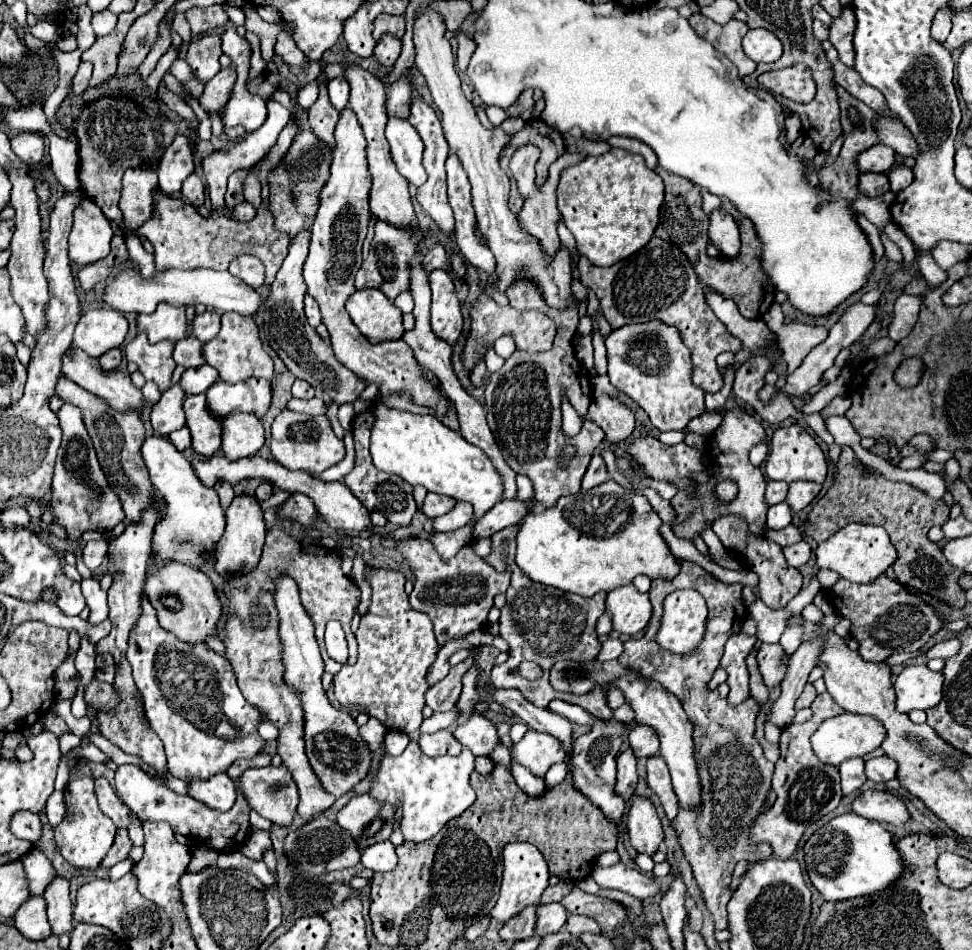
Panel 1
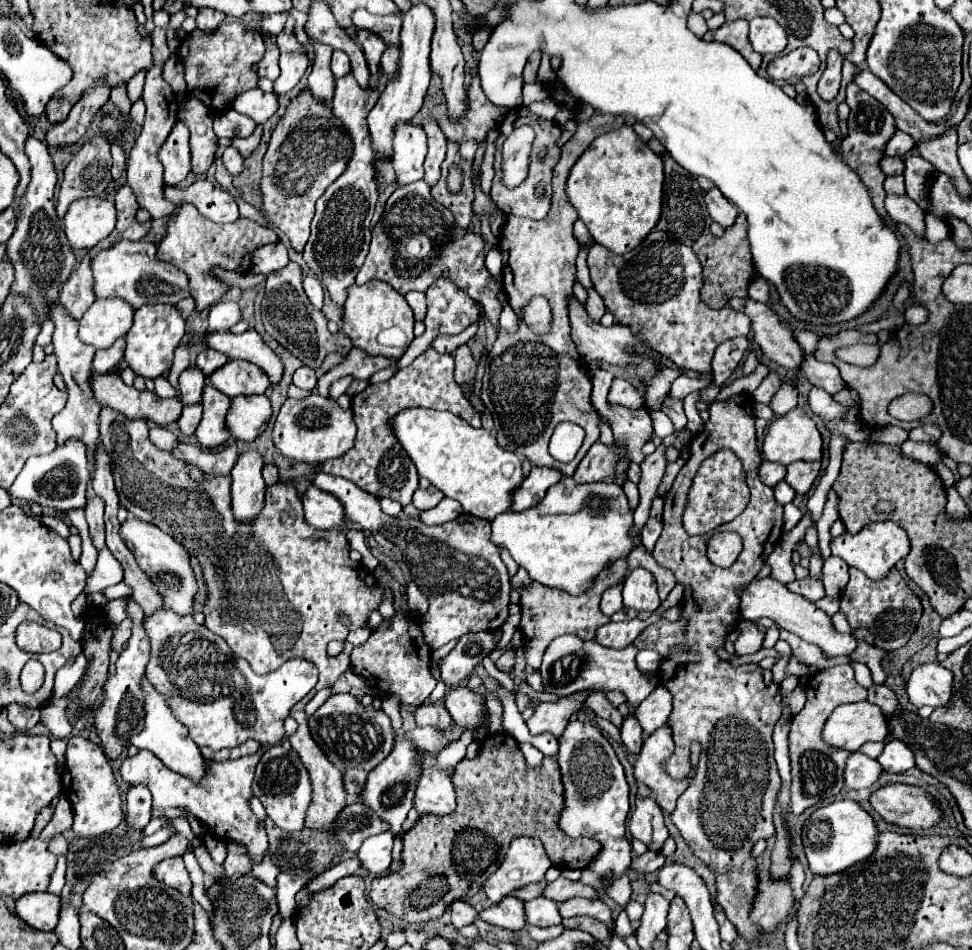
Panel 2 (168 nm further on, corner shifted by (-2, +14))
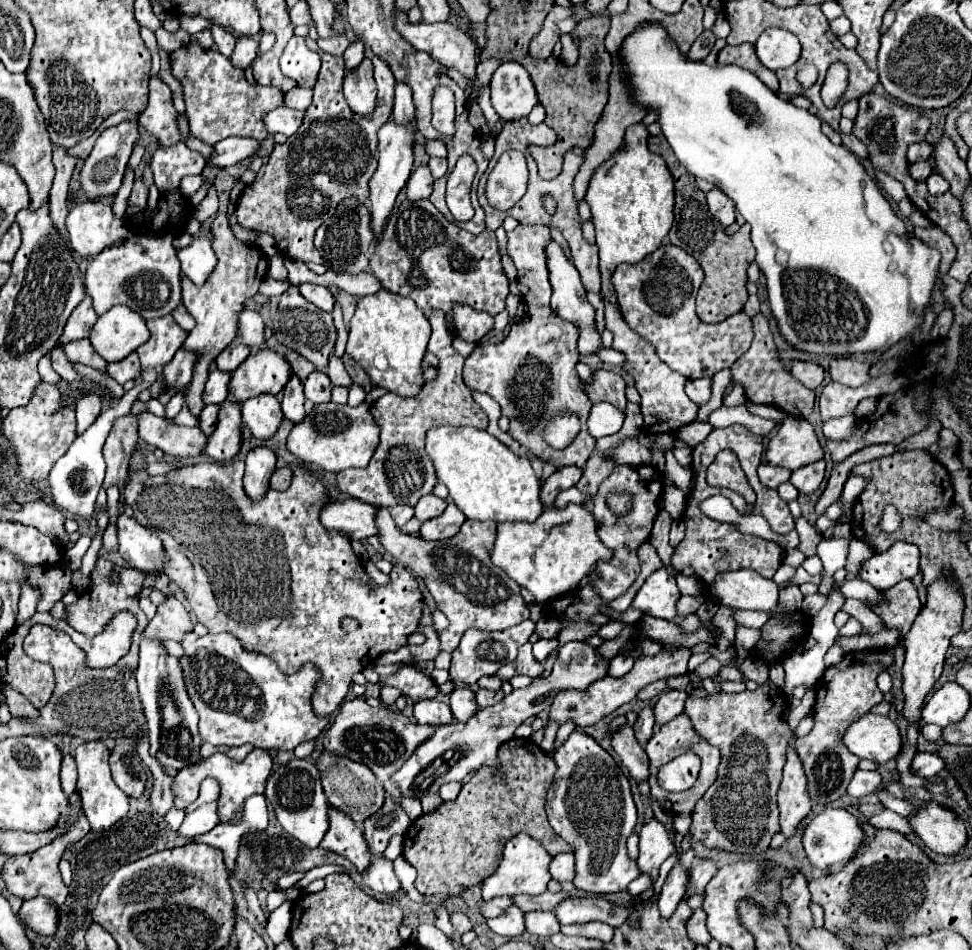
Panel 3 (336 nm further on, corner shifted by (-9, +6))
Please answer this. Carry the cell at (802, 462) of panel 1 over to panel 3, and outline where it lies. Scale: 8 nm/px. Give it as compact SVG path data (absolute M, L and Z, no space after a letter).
M786 416L782 428L766 446L766 460L772 466L788 470L802 468L824 458L824 450L818 442L814 426L804 418Z

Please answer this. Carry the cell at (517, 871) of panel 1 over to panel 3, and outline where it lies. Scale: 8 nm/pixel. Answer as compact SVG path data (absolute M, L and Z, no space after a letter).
M526 832L514 836L506 848L504 848L504 858L496 870L496 874L492 874L490 878L484 880L482 884L482 896L488 898L496 898L496 896L516 896L516 894L542 894L548 886L548 882L552 880L550 876L550 866L552 856L544 850L544 846L540 846L540 842L536 842L532 836L528 836Z

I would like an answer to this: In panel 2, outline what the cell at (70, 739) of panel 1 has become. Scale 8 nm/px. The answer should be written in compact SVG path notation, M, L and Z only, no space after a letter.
M54 739L50 743L51 751L57 758L58 767L63 767L65 764L65 753L67 748L67 740Z

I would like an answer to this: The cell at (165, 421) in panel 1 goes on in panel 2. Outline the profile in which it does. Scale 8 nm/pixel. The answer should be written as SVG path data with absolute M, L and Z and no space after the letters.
M195 366L187 368L181 374L179 386L181 386L181 394L183 394L181 402L185 406L187 404L199 404L201 402L201 394L203 394L203 388L205 388L205 378L207 376L199 368L195 368Z

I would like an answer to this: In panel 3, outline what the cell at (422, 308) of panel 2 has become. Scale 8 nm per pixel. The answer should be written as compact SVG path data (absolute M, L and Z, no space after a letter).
M430 310L428 320L432 324L432 336L428 342L428 350L432 354L440 354L438 376L434 380L424 382L420 394L416 398L396 398L396 394L380 396L372 406L372 416L376 426L380 428L380 444L372 456L372 462L366 468L348 468L338 472L338 488L352 498L374 506L392 508L396 504L414 506L422 496L430 494L436 484L434 466L424 452L424 436L426 430L440 424L452 426L474 426L484 430L488 426L486 414L472 400L468 386L462 380L464 358L452 348L452 334L446 328L442 310Z

